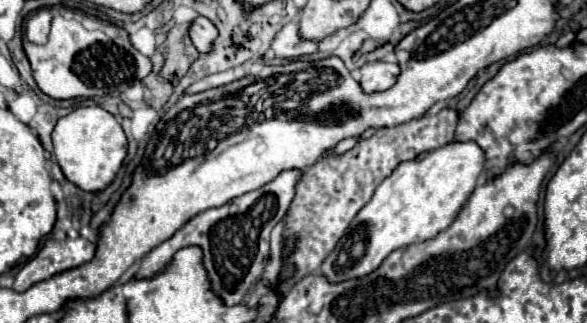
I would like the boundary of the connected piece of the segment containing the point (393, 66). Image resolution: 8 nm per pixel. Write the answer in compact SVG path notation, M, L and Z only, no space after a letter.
M371 61L361 67L361 87L365 93L373 91L385 91L395 85L399 77L399 65L397 63L385 63L385 61Z

